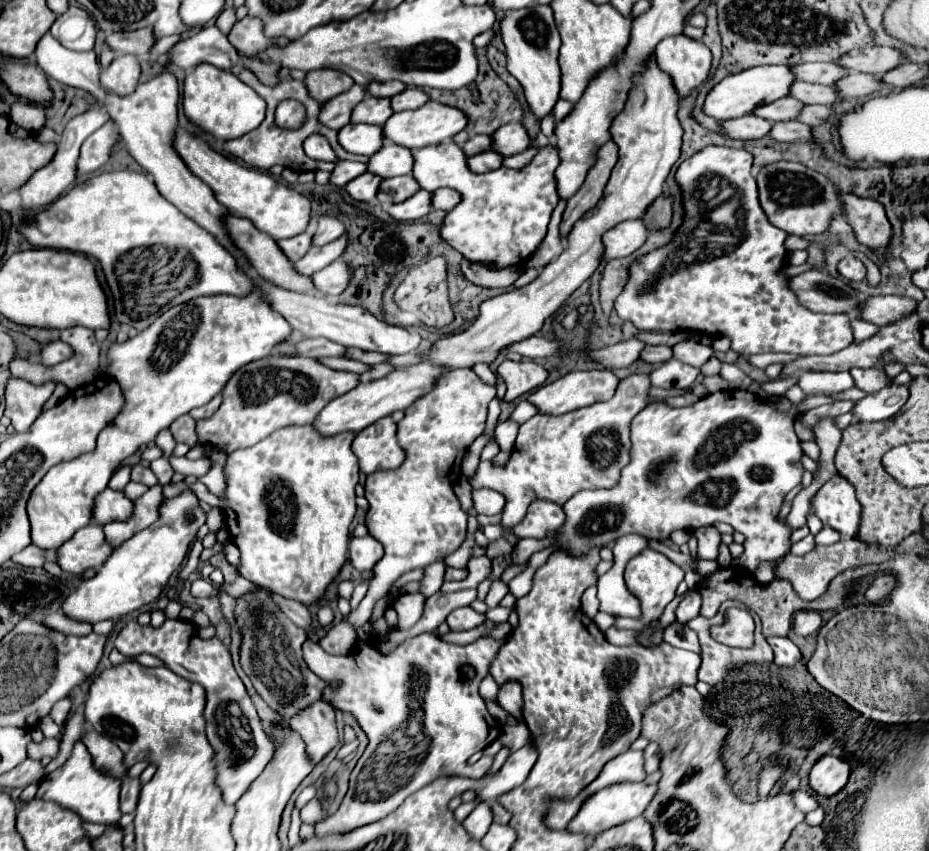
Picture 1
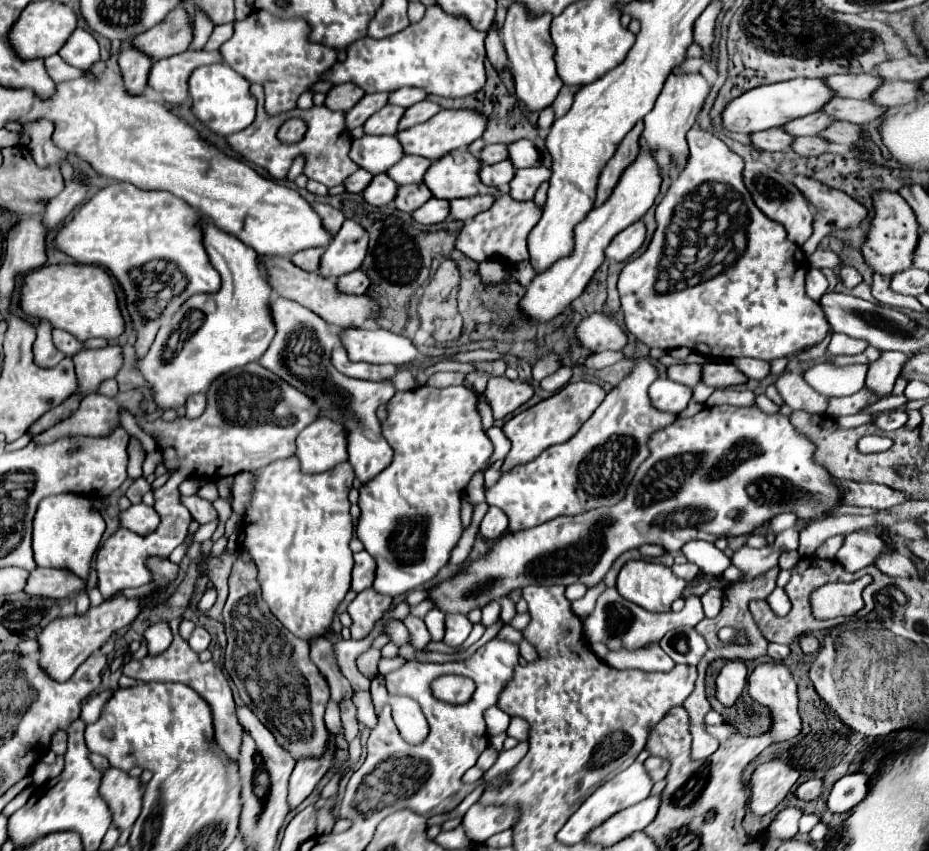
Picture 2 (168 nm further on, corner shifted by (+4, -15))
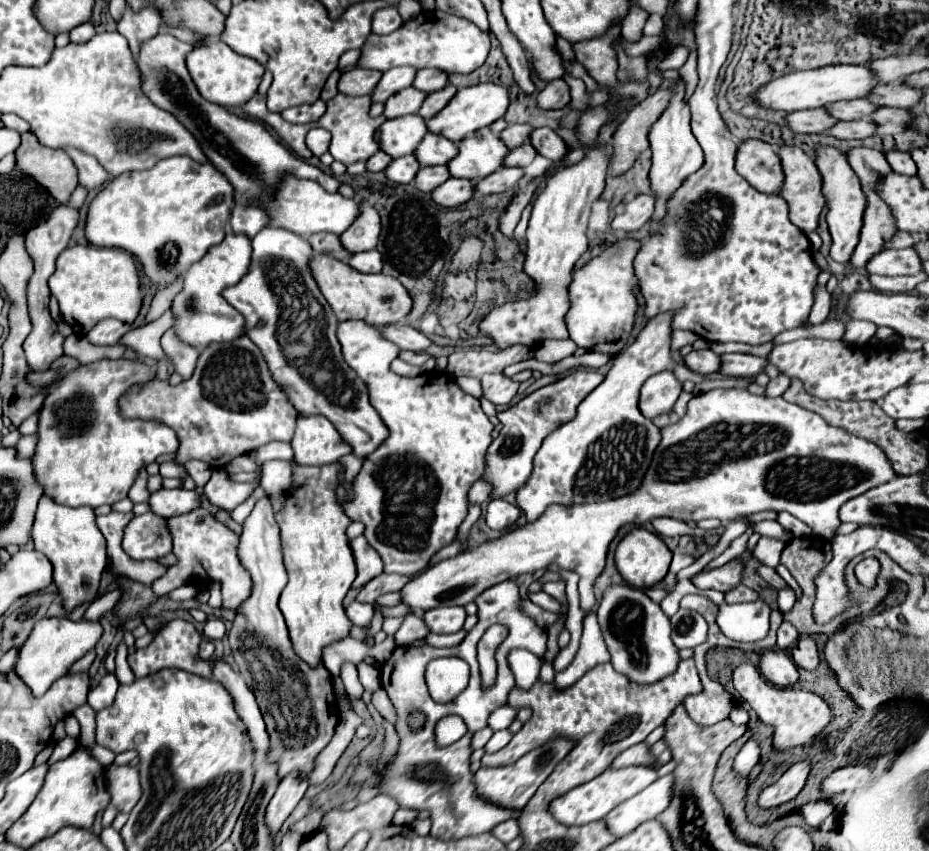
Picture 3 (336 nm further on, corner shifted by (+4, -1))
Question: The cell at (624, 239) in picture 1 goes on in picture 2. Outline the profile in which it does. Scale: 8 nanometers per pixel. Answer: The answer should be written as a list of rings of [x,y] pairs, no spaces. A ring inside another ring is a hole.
[[[642,221],[632,223],[630,227],[626,227],[624,231],[620,231],[610,241],[610,245],[606,247],[606,257],[610,261],[626,261],[630,255],[634,255],[642,247],[644,237],[646,237],[644,223]]]

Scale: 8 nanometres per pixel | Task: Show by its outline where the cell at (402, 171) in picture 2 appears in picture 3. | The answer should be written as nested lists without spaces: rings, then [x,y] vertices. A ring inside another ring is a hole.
[[[428,133],[414,149],[414,157],[418,159],[418,163],[422,167],[446,165],[446,161],[450,161],[450,157],[454,157],[454,153],[458,153],[456,145],[452,141],[446,141],[444,137],[434,135],[434,133]]]

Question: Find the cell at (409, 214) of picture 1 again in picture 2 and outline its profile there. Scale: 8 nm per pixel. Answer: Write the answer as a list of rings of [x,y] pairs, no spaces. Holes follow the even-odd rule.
[[[432,197],[428,203],[424,203],[420,209],[414,211],[414,219],[422,225],[440,223],[448,215],[450,215],[450,201],[448,199],[436,199],[436,197]]]

